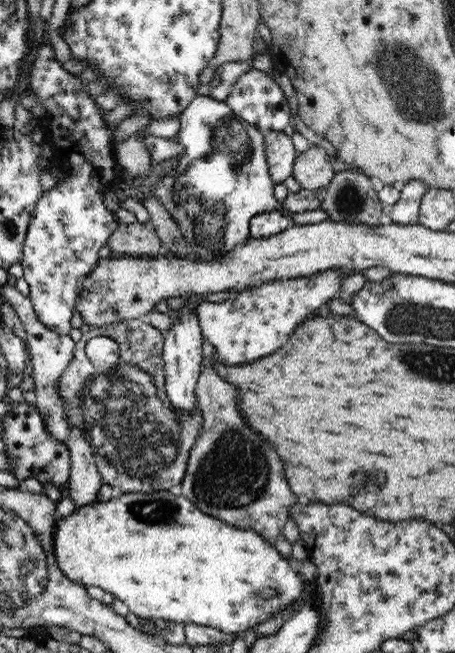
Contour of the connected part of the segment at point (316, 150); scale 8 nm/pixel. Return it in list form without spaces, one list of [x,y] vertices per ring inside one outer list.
[[[310,145],[306,151],[297,154],[292,177],[302,189],[324,190],[336,175],[331,159],[322,147]]]

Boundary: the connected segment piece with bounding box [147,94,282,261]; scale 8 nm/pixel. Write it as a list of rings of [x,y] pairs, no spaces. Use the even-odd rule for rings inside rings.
[[[197,95],[179,115],[180,129],[175,139],[185,149],[178,155],[178,168],[168,176],[162,176],[148,195],[162,203],[179,226],[184,239],[190,244],[195,256],[206,261],[219,259],[226,251],[244,246],[250,239],[249,220],[266,212],[279,212],[280,202],[274,195],[275,183],[269,173],[264,150],[264,135],[254,124],[240,118],[226,101],[216,100],[209,95]]]

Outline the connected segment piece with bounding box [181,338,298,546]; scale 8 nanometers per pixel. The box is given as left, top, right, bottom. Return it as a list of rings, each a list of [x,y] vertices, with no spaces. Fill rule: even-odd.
[[[204,338],[202,367],[196,384],[197,408],[201,410],[203,416],[202,428],[189,453],[187,469],[181,482],[181,495],[208,516],[218,518],[236,528],[251,528],[275,546],[276,538],[283,534],[284,523],[289,518],[289,508],[298,503],[298,496],[288,488],[288,482],[284,478],[284,466],[276,456],[274,448],[266,440],[262,440],[256,432],[252,432],[246,426],[246,422],[240,418],[236,404],[238,392],[234,392],[234,386],[230,386],[216,374],[211,363],[214,356],[214,346]]]

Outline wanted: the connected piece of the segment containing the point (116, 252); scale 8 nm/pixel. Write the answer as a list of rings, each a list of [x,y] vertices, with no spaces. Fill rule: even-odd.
[[[150,220],[146,222],[146,226],[138,221],[129,225],[119,225],[107,244],[114,257],[153,257],[165,250]]]

